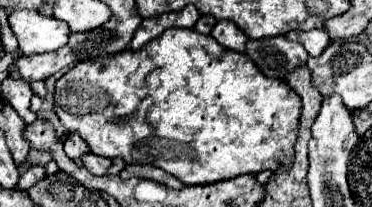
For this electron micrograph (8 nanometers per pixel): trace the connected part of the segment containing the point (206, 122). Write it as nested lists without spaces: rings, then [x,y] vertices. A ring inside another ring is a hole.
[[[169,28],[165,30],[165,35],[159,35],[153,39],[153,43],[147,43],[141,47],[141,51],[131,51],[125,49],[123,53],[109,55],[105,59],[97,61],[83,61],[71,67],[55,85],[55,113],[61,121],[61,125],[69,133],[81,135],[81,139],[89,145],[89,149],[95,155],[101,157],[121,157],[125,163],[151,163],[157,165],[159,169],[165,169],[167,173],[175,175],[181,179],[185,185],[207,185],[215,183],[221,179],[231,179],[243,173],[259,173],[263,169],[275,171],[279,165],[291,165],[291,155],[293,155],[293,135],[297,135],[297,119],[301,113],[301,99],[293,91],[289,91],[289,85],[279,79],[269,79],[261,75],[257,65],[245,57],[245,53],[229,51],[221,47],[211,35],[203,35],[194,28]]]

